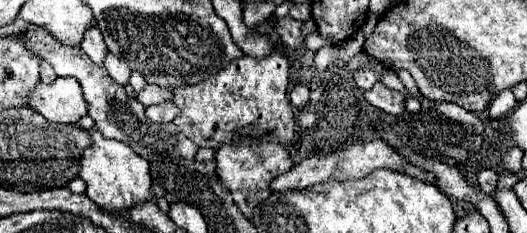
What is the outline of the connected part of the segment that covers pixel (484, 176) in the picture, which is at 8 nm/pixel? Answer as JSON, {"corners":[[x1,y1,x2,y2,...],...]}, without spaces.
{"corners":[[487,168,487,170,481,170,481,172,479,172,477,180,479,180,479,186,481,186,481,190,483,190,485,194,493,194,495,188,497,188,499,174,497,174,495,170,489,170,489,168]]}

